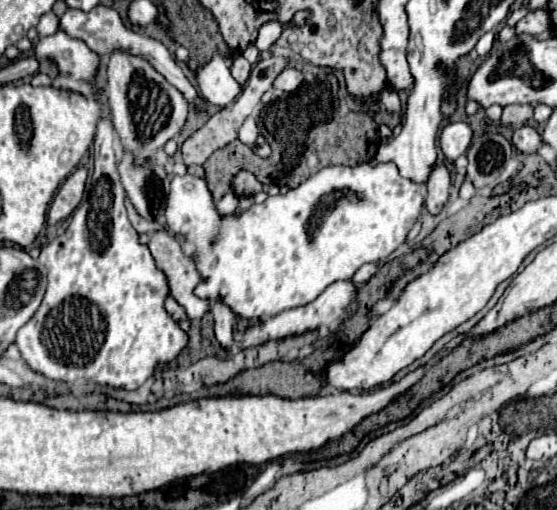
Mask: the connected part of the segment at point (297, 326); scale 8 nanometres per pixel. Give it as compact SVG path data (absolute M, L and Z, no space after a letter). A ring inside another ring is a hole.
M336 281L330 287L326 287L312 303L302 305L302 307L294 307L294 309L288 309L288 311L282 311L274 319L268 319L262 325L250 327L246 331L246 337L238 343L238 347L242 347L242 349L244 347L254 347L254 345L260 345L260 343L268 341L268 339L282 339L282 337L304 333L308 329L318 329L318 327L336 329L342 323L342 319L346 317L348 307L354 303L354 295L356 295L356 285L352 281Z

